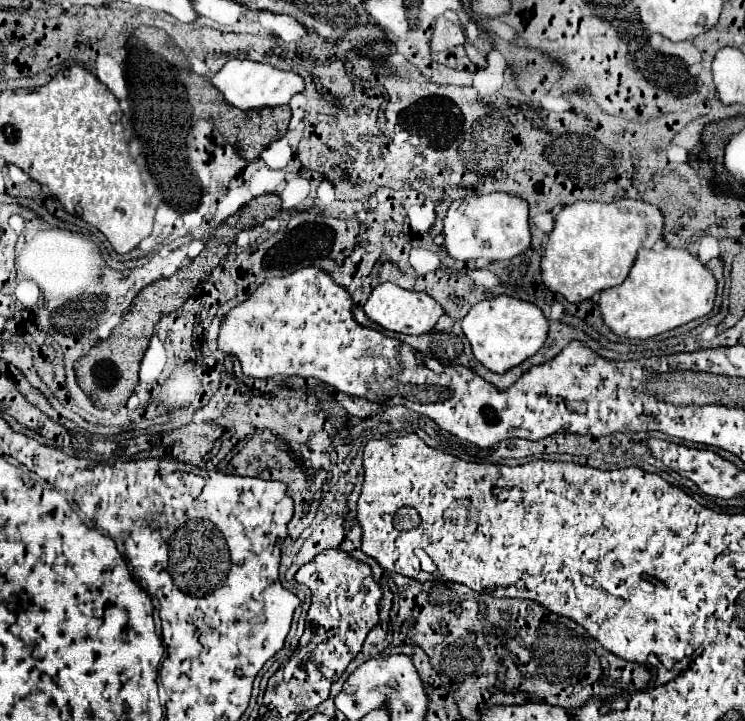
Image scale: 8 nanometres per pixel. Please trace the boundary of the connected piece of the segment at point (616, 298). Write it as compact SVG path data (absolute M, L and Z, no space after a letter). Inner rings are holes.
M641 249L627 279L617 287L601 291L597 305L603 323L617 337L649 339L705 317L713 309L715 291L717 283L711 271L685 249Z

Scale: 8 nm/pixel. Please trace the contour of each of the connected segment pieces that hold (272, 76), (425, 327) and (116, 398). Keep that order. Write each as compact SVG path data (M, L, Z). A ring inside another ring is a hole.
M229 59L213 77L211 85L223 93L225 101L241 111L261 109L261 107L277 107L289 103L295 93L303 91L303 79L291 71L279 71L265 63L255 63L249 59Z
M383 283L379 287L373 289L373 293L369 295L367 303L363 305L365 315L381 325L387 331L395 331L395 333L405 333L405 335L423 335L429 333L435 323L439 321L439 317L443 315L443 307L435 301L431 301L431 297L427 293L415 293L415 291L407 291L401 289L397 285L391 283Z
M121 321L105 341L97 341L87 355L83 355L75 363L75 375L79 387L85 391L87 397L95 401L99 409L117 411L127 405L127 399L133 395L135 385L139 383L139 363L143 359L143 353L149 345L149 335L153 333L133 333L133 329L127 329L127 323Z

